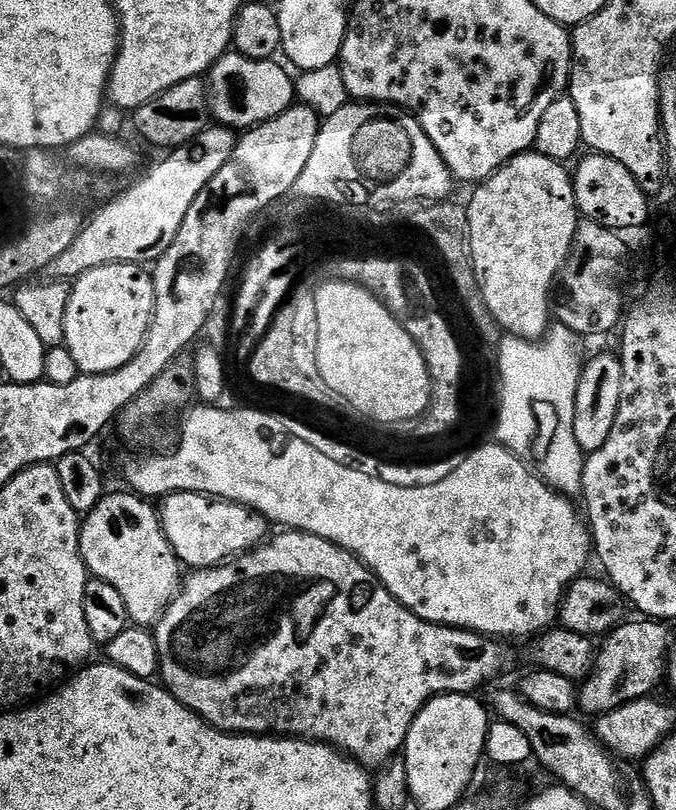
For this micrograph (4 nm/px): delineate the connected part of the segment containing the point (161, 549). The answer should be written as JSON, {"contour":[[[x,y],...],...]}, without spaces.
{"contour":[[[109,491],[98,506],[83,517],[80,553],[95,579],[110,582],[110,586],[122,594],[129,621],[136,626],[152,626],[180,593],[182,565],[160,525],[159,511],[152,509],[147,499],[123,491]]]}

